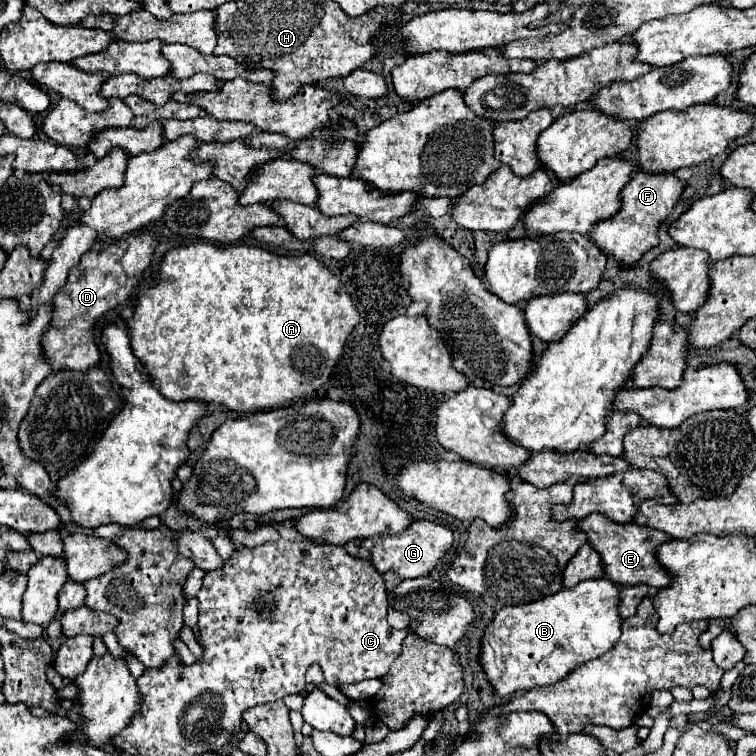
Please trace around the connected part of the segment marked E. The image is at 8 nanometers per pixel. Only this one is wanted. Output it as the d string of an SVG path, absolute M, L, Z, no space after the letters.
M593 513L585 519L581 519L577 527L587 533L589 543L601 555L607 579L611 579L619 585L645 583L645 585L657 587L657 589L665 589L673 583L673 575L657 561L657 547L661 543L673 541L673 537L669 537L667 533L661 533L661 531L655 531L655 529L649 529L649 527L641 527L637 523L621 525L621 523L607 519L601 513Z

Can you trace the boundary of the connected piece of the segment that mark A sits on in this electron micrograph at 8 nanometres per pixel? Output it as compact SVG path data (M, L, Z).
M197 241L193 245L171 249L159 267L159 277L153 285L141 291L135 315L127 321L131 327L131 347L133 353L143 361L143 365L149 369L151 377L159 381L159 391L171 401L205 401L205 403L219 403L233 411L259 411L259 409L275 409L283 407L287 401L295 397L309 397L315 389L319 389L331 375L337 359L341 357L341 351L345 347L345 341L353 327L359 323L359 311L351 297L347 295L341 281L331 273L323 261L319 261L315 255L275 255L261 247L251 245L215 245L207 241Z

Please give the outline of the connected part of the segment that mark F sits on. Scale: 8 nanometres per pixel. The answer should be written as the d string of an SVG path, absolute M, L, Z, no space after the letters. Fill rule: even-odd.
M637 169L629 181L629 185L621 191L621 211L607 221L595 225L589 233L589 239L601 247L605 253L611 253L617 261L625 265L633 265L643 257L645 251L659 245L659 227L673 211L681 193L685 191L685 181L675 177L673 173L647 173Z

